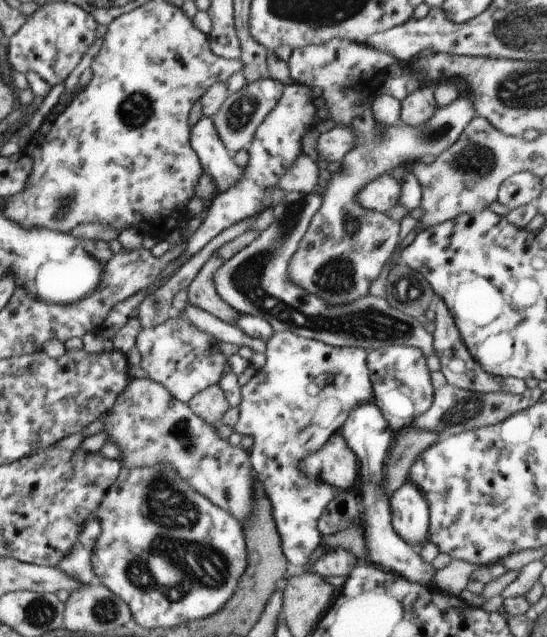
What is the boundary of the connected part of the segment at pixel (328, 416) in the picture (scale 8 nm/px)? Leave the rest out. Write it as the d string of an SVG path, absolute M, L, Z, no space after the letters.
M275 331L266 342L266 364L241 387L242 401L234 431L254 439L250 463L270 500L282 549L292 570L311 567L310 555L322 544L318 519L340 491L316 477L308 477L300 469L300 461L317 452L332 433L340 430L356 407L375 400L368 354L364 348L337 348L291 331Z

